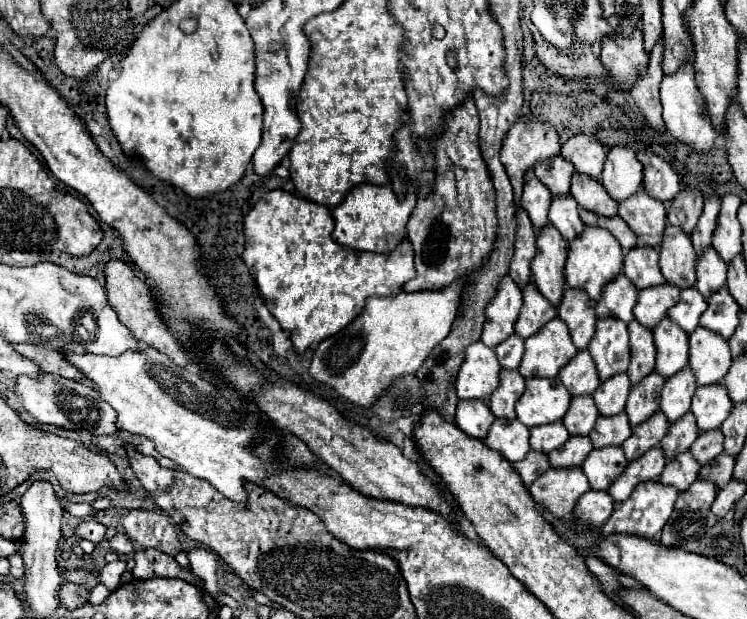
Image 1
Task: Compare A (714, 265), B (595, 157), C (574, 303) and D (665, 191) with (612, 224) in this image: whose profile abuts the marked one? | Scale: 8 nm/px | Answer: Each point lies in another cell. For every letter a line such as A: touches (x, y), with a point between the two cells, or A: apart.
A: apart
B: apart
C: apart
D: apart

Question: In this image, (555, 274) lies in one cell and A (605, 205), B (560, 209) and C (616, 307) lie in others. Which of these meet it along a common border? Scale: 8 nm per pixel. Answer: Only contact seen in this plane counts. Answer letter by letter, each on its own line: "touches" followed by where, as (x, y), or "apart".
A: apart
B: touches (558, 231)
C: apart

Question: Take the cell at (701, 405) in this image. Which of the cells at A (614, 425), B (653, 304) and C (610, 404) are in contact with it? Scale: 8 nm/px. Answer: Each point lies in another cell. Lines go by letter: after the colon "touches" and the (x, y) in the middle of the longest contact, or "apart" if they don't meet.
A: apart
B: apart
C: apart

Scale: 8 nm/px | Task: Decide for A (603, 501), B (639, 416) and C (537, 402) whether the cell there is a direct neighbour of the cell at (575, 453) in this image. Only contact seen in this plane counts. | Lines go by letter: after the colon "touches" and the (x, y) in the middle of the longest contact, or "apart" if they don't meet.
A: apart
B: apart
C: apart

